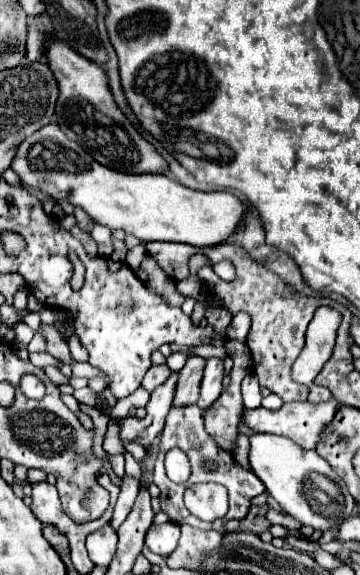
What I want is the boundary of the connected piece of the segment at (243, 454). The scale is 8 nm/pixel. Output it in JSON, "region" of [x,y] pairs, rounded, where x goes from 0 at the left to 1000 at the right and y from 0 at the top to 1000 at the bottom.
{"region":[[[664,755],[658,772],[653,772],[653,797],[658,797],[658,803],[664,803],[675,814],[697,817],[697,807],[692,807],[692,758]]]}

